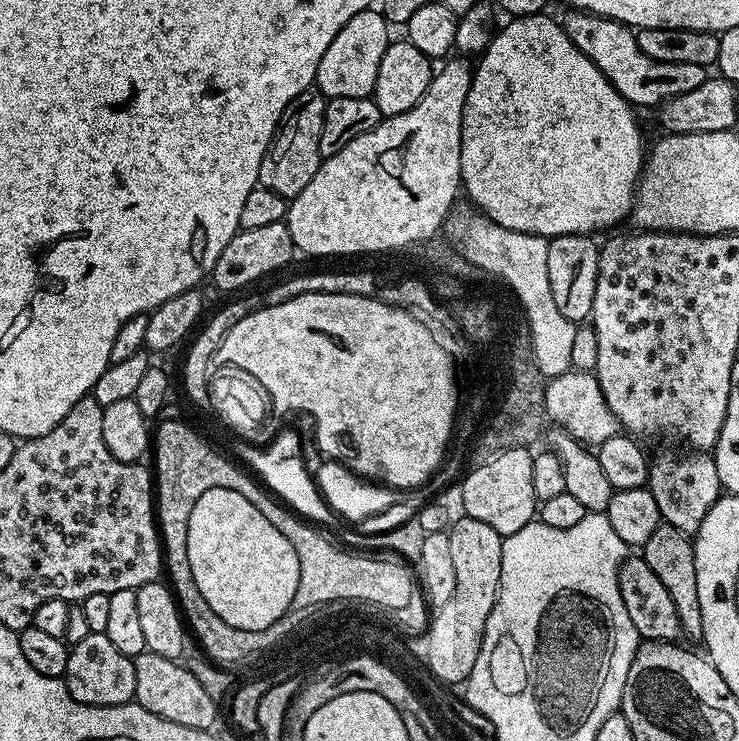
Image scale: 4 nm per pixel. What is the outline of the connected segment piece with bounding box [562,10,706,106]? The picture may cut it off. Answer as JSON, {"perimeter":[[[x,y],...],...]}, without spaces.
{"perimeter":[[[572,10],[567,14],[569,16],[563,17],[562,23],[570,42],[574,42],[574,46],[578,46],[578,50],[582,50],[582,54],[586,54],[586,58],[590,58],[590,62],[594,62],[598,70],[602,70],[602,74],[614,86],[614,90],[618,90],[618,94],[622,94],[622,98],[633,106],[639,104],[658,106],[664,100],[674,98],[678,94],[686,94],[686,90],[694,90],[694,86],[702,86],[706,78],[706,69],[702,66],[690,66],[686,62],[658,62],[654,58],[646,58],[646,54],[638,50],[635,31],[626,24],[619,24],[616,20],[605,16],[596,16],[592,12]]]}

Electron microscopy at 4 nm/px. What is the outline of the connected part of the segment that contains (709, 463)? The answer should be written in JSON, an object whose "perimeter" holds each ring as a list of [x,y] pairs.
{"perimeter":[[[692,450],[687,454],[689,456],[660,456],[657,460],[655,457],[654,463],[648,469],[646,486],[650,490],[650,494],[654,494],[654,502],[658,502],[661,521],[683,532],[694,534],[698,530],[698,526],[702,526],[702,518],[706,518],[706,510],[710,510],[710,506],[714,506],[714,502],[720,499],[722,489],[715,459],[702,450]]]}

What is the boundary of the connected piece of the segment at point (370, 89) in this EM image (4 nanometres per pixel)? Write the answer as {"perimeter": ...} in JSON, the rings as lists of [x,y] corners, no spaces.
{"perimeter":[[[369,10],[354,14],[342,30],[326,46],[326,54],[322,54],[322,62],[318,62],[318,70],[314,81],[315,87],[326,98],[362,98],[371,97],[376,91],[378,82],[378,66],[382,66],[382,54],[386,54],[390,43],[390,25],[383,12]]]}

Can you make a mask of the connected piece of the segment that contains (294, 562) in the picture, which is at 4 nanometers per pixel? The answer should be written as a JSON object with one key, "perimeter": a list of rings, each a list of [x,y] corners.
{"perimeter":[[[215,488],[206,490],[206,494],[202,494],[202,498],[198,498],[198,502],[190,514],[188,553],[190,554],[190,570],[194,570],[194,582],[198,582],[198,590],[202,590],[202,598],[206,598],[206,602],[210,602],[210,609],[214,610],[214,614],[218,614],[218,617],[228,622],[230,626],[250,631],[266,630],[272,622],[278,622],[291,609],[292,599],[295,591],[298,590],[298,554],[294,550],[294,546],[290,546],[290,542],[286,542],[284,535],[273,524],[266,522],[266,514],[262,514],[262,510],[255,508],[242,492],[235,492],[229,488]]]}

